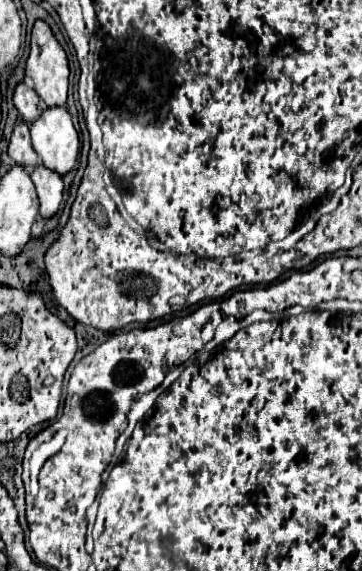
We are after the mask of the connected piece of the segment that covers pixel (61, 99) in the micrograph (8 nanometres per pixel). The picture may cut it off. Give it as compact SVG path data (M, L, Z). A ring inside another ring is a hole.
M36 21L32 29L26 75L32 79L34 91L48 107L66 107L70 85L68 59L44 21Z

